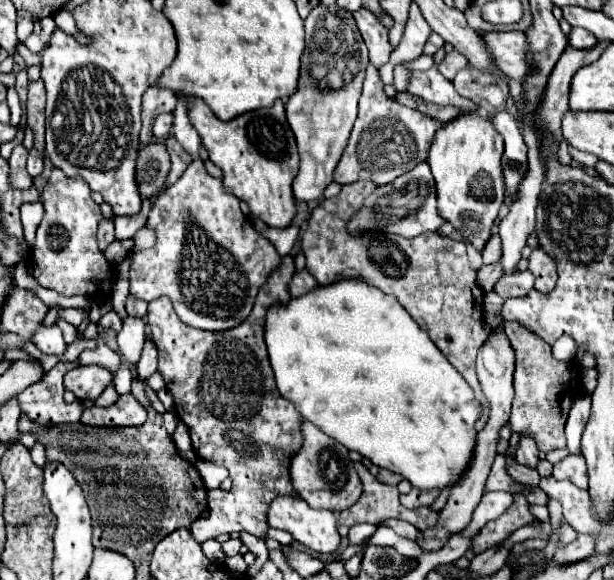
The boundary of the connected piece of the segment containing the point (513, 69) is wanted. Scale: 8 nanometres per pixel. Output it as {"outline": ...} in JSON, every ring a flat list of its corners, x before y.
{"outline":[[491,32,481,34,487,48,497,62,497,66,513,80,525,82,527,72,531,70,531,62,527,62,527,36,525,32]]}

